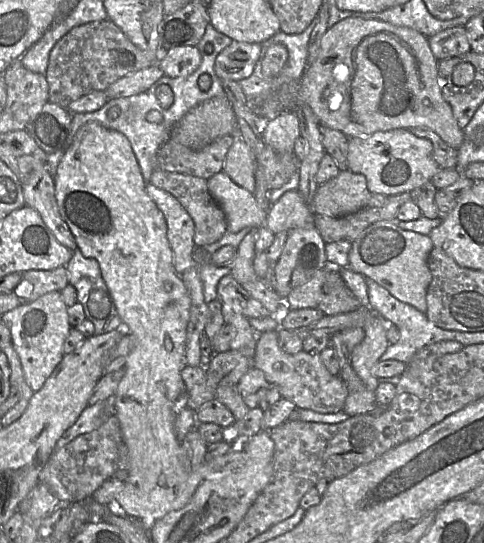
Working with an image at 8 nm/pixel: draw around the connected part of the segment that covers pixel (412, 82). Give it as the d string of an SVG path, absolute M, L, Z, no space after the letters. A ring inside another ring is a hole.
M348 17L327 29L321 38L316 59L307 67L301 78L301 81L297 83L284 84L281 86L280 92L277 92L276 94L270 94L270 96L266 97L266 99L262 99L258 103L258 106L255 107L255 114L257 116L264 117L267 120L273 120L280 113L284 111L295 112L296 107L299 106L300 103L306 103L311 107L322 127L328 127L341 131L348 138L369 137L373 133L379 131L391 131L394 129L426 128L439 135L447 145L458 150L464 141L464 130L458 126L458 123L453 116L451 106L444 100L442 96L437 68L438 60L435 58L430 49L428 37L421 34L420 32L408 27L395 26L380 20Z

